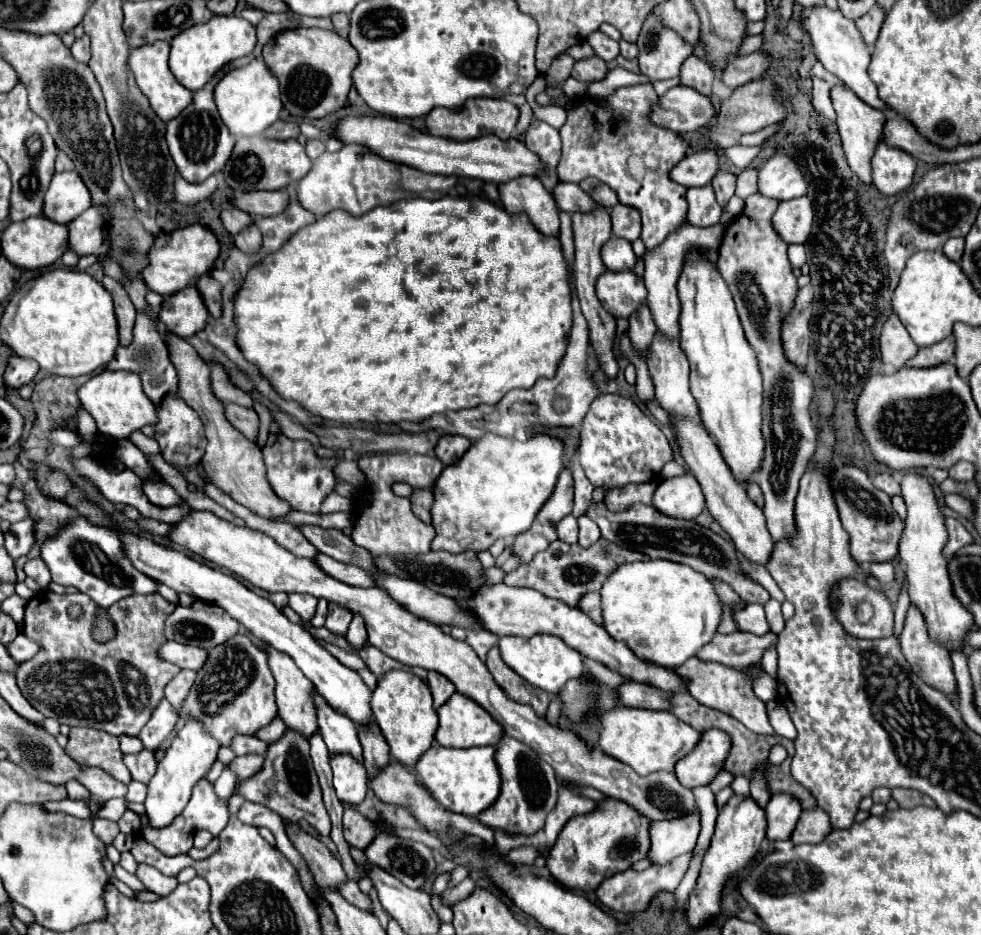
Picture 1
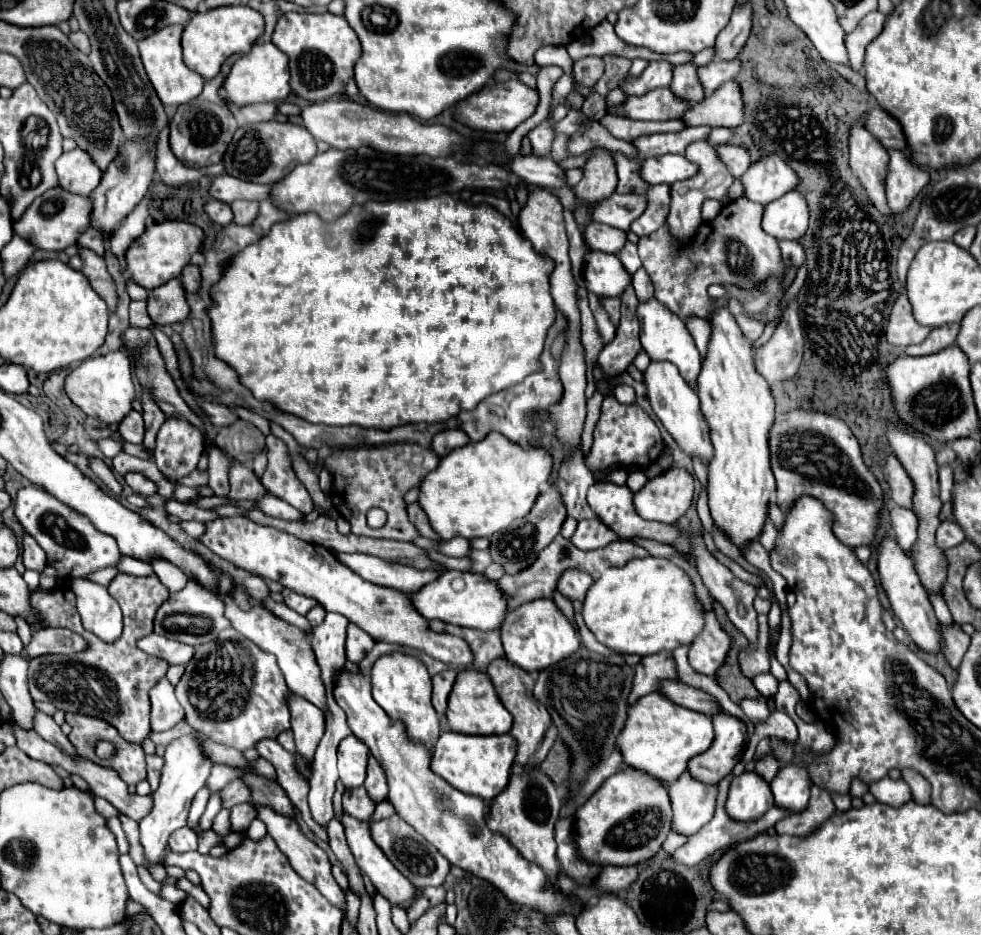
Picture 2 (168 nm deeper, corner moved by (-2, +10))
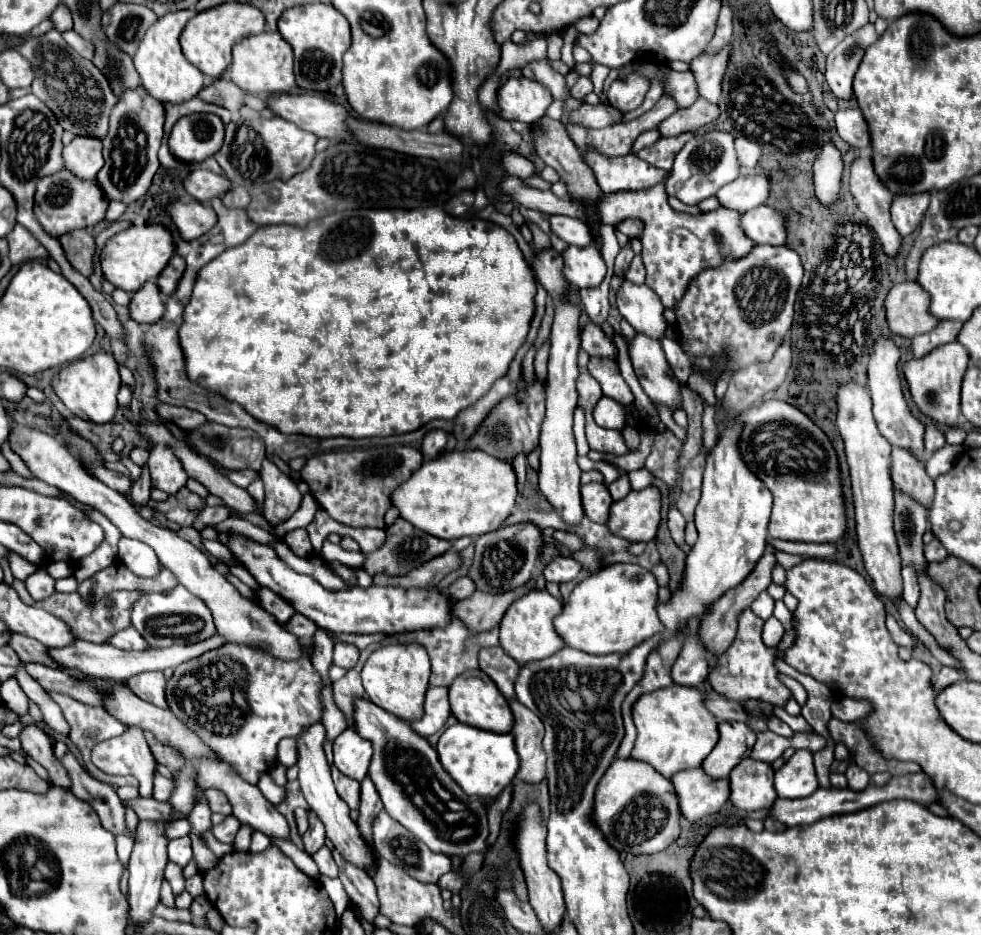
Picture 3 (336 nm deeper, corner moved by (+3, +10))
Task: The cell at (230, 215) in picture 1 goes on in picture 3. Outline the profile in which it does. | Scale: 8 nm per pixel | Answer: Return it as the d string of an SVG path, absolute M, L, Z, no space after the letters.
M197 200L171 202L167 212L185 240L195 240L207 234L217 224L215 210L209 204L203 204Z

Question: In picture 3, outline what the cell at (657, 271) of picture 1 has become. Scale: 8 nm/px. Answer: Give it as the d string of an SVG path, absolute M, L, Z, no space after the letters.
M709 132L689 140L681 152L675 156L671 176L665 182L669 196L675 196L683 204L699 204L701 200L717 194L721 186L739 176L739 160L733 148L733 136L725 132Z

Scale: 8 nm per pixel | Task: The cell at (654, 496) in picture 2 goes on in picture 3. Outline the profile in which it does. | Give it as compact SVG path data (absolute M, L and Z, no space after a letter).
M655 486L631 490L623 500L613 502L607 526L613 534L631 542L655 538L661 522L661 492Z

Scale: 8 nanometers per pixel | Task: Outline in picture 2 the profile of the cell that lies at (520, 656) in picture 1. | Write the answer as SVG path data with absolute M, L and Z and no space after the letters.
M538 598L518 606L518 610L506 616L500 630L506 658L530 674L542 670L542 666L560 662L562 658L570 656L574 650L580 648L580 640L572 622L556 608L550 598Z

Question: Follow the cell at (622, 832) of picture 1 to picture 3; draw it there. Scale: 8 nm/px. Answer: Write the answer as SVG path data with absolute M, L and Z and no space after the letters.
M615 758L597 784L591 820L617 852L653 854L665 850L679 836L679 818L681 812L671 780L645 762Z

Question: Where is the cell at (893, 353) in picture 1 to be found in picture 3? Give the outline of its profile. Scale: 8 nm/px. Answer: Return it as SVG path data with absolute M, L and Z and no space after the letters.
M917 282L895 284L885 300L885 312L889 330L903 338L927 334L939 322L929 314L929 296Z

